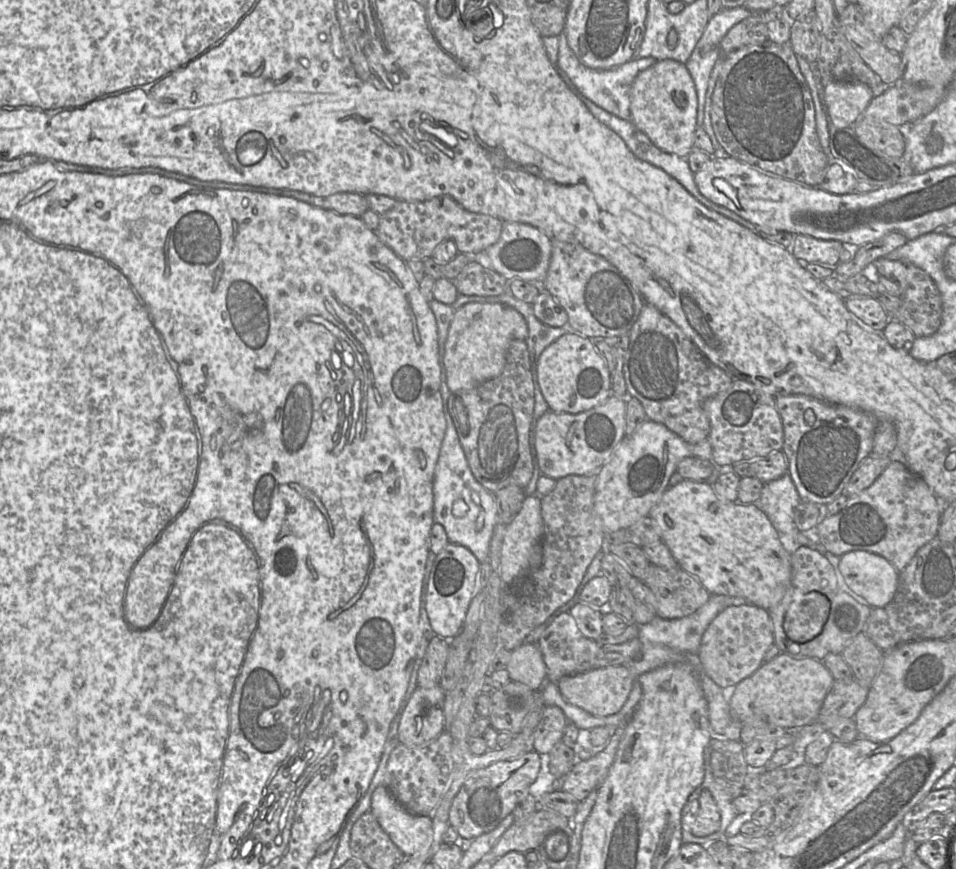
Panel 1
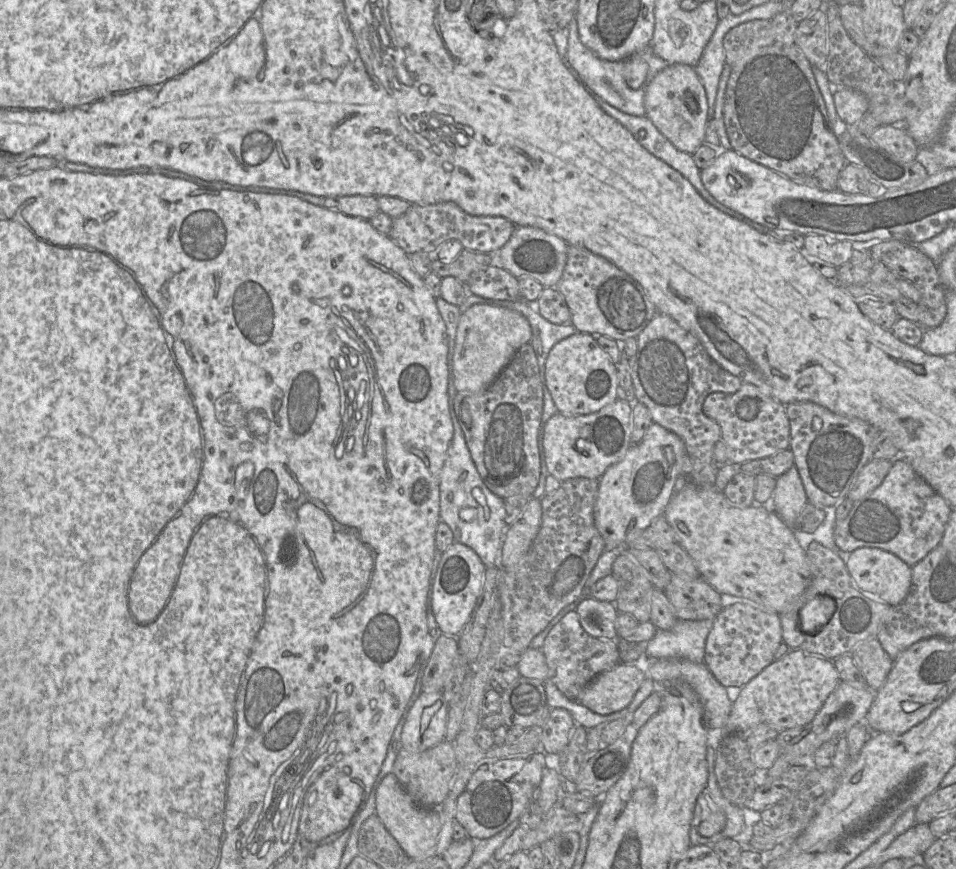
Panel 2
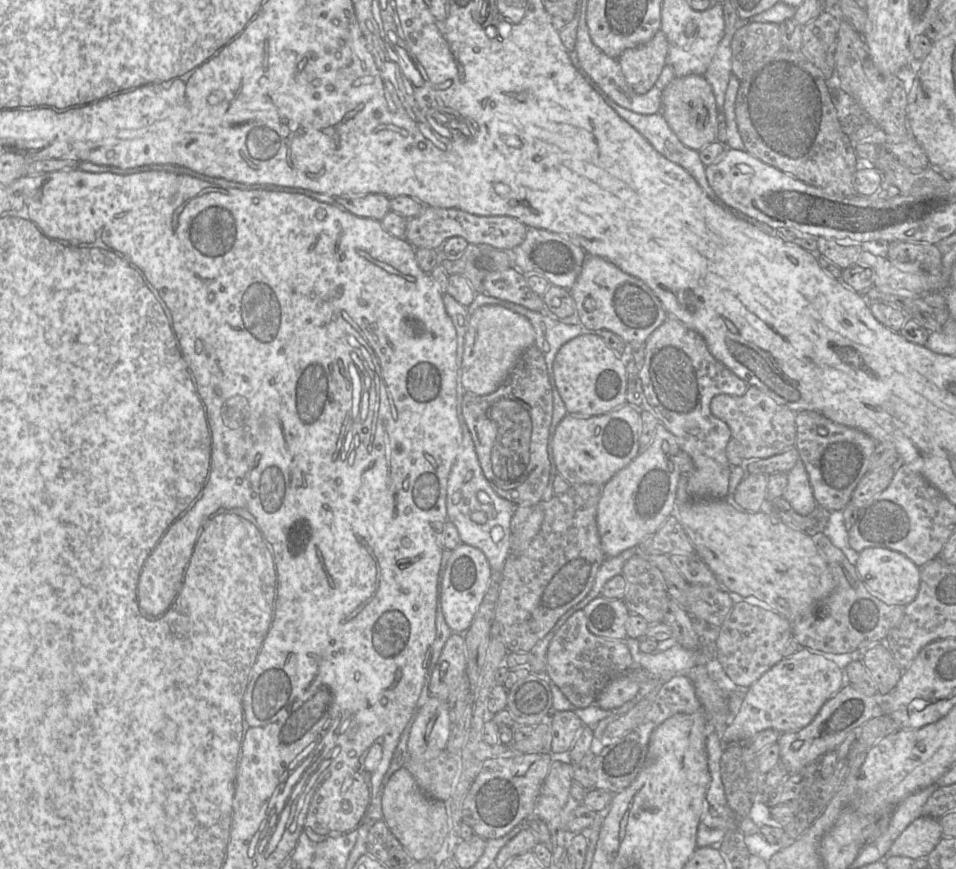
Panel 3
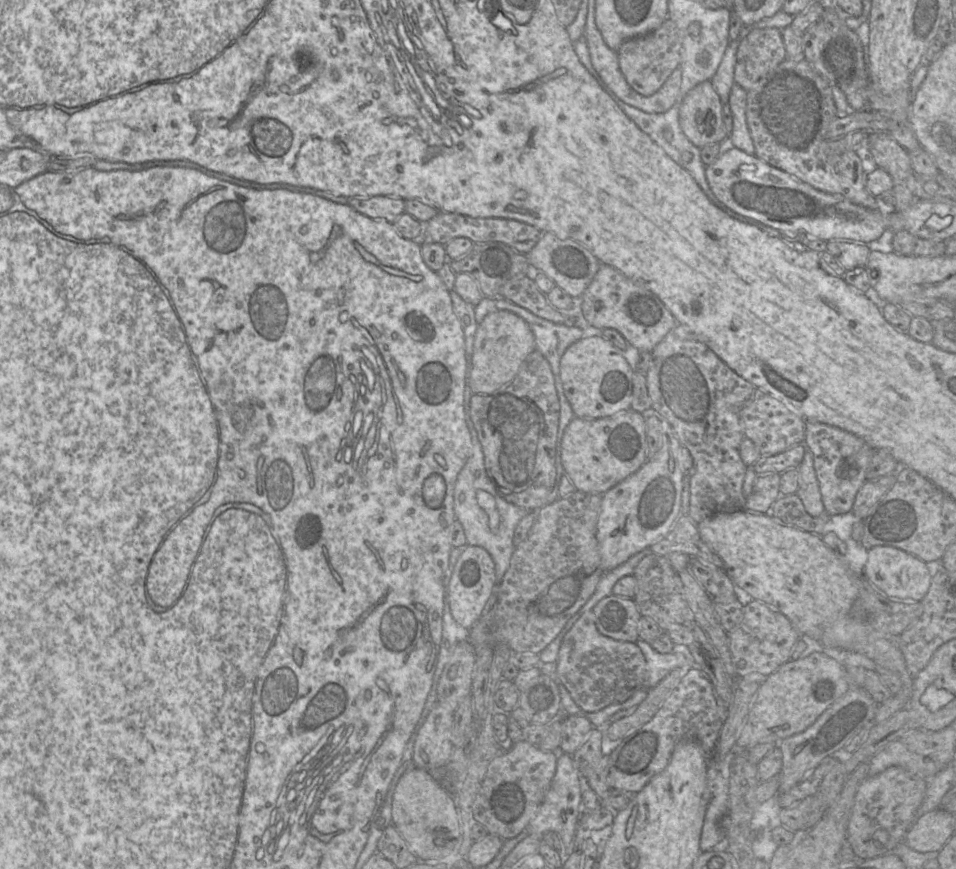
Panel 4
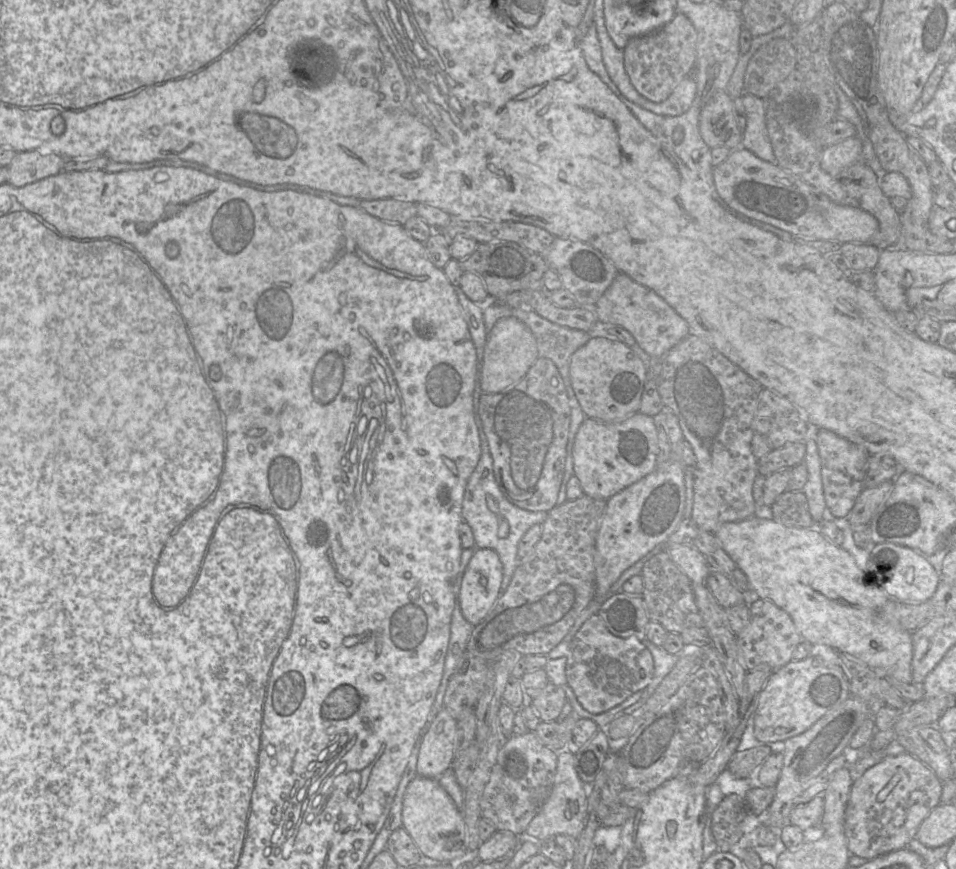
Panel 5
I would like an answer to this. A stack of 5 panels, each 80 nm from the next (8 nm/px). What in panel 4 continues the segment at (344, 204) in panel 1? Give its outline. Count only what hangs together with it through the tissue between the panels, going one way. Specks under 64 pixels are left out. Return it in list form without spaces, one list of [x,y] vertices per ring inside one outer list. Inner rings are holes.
[[[385,195],[348,197],[347,204],[358,212],[377,220],[393,222],[405,212],[404,200]]]

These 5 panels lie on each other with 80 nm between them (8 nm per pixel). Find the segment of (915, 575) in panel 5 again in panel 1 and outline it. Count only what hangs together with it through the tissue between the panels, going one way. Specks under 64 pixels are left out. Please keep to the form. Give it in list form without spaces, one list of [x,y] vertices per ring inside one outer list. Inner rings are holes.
[[[861,550],[843,554],[837,571],[846,587],[872,608],[884,607],[894,598],[899,572],[877,554]]]

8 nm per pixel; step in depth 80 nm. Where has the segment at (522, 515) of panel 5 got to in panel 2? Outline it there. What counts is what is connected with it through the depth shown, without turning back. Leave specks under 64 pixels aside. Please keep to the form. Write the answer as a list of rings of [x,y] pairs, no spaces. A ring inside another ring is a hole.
[[[452,411],[454,435],[440,474],[440,519],[453,532],[455,542],[470,547],[486,567],[501,567],[502,547],[508,525],[505,522],[504,500],[493,494],[482,481],[466,445],[461,427]]]

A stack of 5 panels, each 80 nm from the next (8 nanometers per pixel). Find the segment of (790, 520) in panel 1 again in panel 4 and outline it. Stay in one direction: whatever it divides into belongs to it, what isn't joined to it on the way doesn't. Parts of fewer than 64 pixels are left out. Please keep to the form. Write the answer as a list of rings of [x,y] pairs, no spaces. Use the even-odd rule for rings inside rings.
[[[806,449],[804,457],[797,467],[799,480],[795,494],[802,501],[805,510],[812,517],[818,517],[825,511],[820,493],[819,483],[816,477],[813,456]]]

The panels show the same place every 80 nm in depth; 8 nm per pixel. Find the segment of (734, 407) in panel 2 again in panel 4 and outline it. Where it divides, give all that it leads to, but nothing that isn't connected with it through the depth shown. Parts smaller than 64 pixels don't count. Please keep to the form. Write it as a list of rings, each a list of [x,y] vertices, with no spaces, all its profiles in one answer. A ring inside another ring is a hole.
[[[755,389],[752,397],[739,410],[745,438],[757,447],[760,457],[781,453],[804,442],[805,421],[790,412],[786,406],[770,394]]]

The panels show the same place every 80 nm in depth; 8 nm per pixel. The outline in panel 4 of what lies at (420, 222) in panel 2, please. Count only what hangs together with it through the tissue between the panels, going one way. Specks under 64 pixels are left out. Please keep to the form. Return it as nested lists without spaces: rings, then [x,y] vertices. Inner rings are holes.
[[[438,212],[428,221],[421,221],[421,243],[446,245],[457,237],[469,238],[473,243],[501,242],[526,255],[538,242],[542,232],[533,225],[514,219],[470,217],[457,213]]]

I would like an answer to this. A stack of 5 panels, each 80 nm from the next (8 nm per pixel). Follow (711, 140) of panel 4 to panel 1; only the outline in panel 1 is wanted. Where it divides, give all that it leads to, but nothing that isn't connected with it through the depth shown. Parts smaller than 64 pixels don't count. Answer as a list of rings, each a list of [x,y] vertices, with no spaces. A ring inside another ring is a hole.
[[[658,60],[639,72],[630,87],[630,121],[659,149],[686,158],[693,150],[698,97],[685,64]]]

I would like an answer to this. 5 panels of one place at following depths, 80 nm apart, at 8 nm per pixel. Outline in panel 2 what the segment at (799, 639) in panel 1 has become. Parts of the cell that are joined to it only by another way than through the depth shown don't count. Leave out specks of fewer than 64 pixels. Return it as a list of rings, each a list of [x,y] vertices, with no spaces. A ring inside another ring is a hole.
[[[818,595],[808,600],[799,611],[799,627],[806,634],[819,631],[835,611],[835,602],[832,598]]]

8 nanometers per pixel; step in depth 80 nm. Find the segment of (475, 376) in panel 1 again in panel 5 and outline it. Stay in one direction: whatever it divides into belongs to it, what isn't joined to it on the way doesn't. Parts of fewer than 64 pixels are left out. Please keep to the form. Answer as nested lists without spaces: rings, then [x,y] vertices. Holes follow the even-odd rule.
[[[515,317],[499,319],[487,333],[478,384],[483,394],[498,393],[522,379],[538,358],[536,339],[531,330]]]

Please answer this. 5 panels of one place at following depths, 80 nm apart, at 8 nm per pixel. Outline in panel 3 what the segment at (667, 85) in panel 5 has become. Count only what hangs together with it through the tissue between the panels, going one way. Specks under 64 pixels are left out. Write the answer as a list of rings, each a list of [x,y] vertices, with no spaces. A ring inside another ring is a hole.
[[[658,30],[648,42],[626,49],[617,59],[624,78],[637,94],[647,93],[667,64],[668,41]]]

